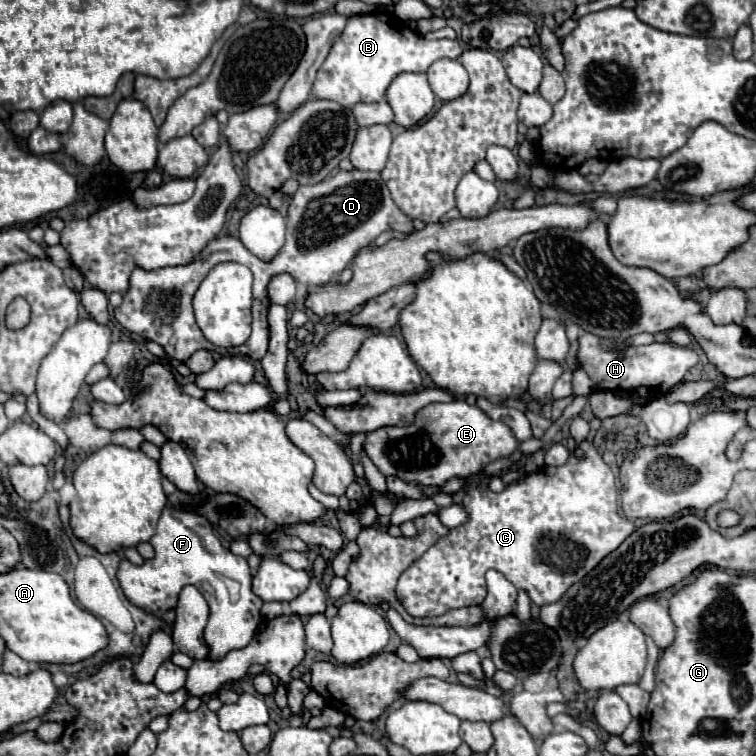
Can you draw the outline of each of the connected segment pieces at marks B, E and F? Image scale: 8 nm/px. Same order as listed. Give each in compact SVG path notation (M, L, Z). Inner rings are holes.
M385 12L351 16L343 34L335 40L327 60L313 82L313 96L319 100L333 100L345 108L361 102L381 102L395 76L401 72L427 72L427 68L441 60L457 60L463 48L459 40L427 40L411 30L405 22L385 20Z
M453 400L449 404L429 404L417 412L415 424L411 426L387 426L379 428L367 434L365 438L365 452L373 460L373 464L385 474L385 476L397 476L405 482L413 484L425 484L425 486L443 486L451 478L469 478L475 474L481 474L483 468L495 460L509 458L515 454L521 446L521 442L515 438L511 428L499 420L491 420L483 410L477 406L469 406L465 400Z
M167 506L167 508L163 510L163 514L161 514L161 518L159 518L159 524L157 524L157 534L155 534L155 536L153 536L153 538L151 538L149 542L151 542L151 544L153 544L153 548L155 548L155 558L153 558L153 560L147 560L147 562L143 564L143 566L135 566L135 564L131 564L129 560L123 560L123 562L121 562L121 566L119 566L119 572L117 572L117 578L119 578L119 582L121 582L121 588L123 588L123 592L125 592L125 596L127 596L127 600L129 600L129 602L133 602L133 604L137 604L137 606L143 606L145 610L149 610L149 612L153 612L153 614L157 614L157 616L159 616L159 618L163 618L163 620L165 620L167 624L171 624L171 622L173 622L173 608L175 608L175 602L177 602L177 594L181 592L181 588L183 588L183 586L187 586L187 584L193 584L193 586L197 586L197 588L199 588L199 592L201 592L201 594L205 596L205 600L209 602L209 608L211 608L211 614L209 614L209 622L207 622L207 630L205 630L205 642L207 642L207 646L209 646L209 650L211 650L211 654L209 654L209 656L211 656L211 660L221 660L221 658L225 658L225 654L227 654L227 652L231 652L231 650L241 650L241 648L245 648L245 646L247 646L247 644L249 644L249 642L253 640L253 636L255 636L255 632L257 632L257 628L259 628L259 624L261 624L261 620L263 620L263 616L261 616L261 606L263 606L263 600L261 600L259 596L255 596L255 594L253 594L253 590L251 590L251 572L249 572L249 566L247 566L247 560L245 560L245 558L241 558L241 556L235 556L235 554L233 554L233 556L225 556L225 554L221 556L221 552L225 552L225 550L221 550L221 548L217 548L217 546L221 546L221 544L219 544L219 540L217 540L217 538L213 536L213 532L211 532L211 526L209 526L209 522L205 522L205 518L201 518L199 514L191 514L191 512L183 512L183 510L177 510L177 508L169 508L169 506ZM217 562L219 562L219 568L223 568L223 572L225 572L223 576L225 576L225 578L233 578L233 580L237 580L237 578L239 578L237 582L241 584L241 596L239 596L239 600L237 600L237 602L231 602L231 598L229 598L229 590L227 590L227 586L225 586L225 582L223 582L223 576L221 576L221 574L217 572L217 568L215 568L215 564L217 564Z

